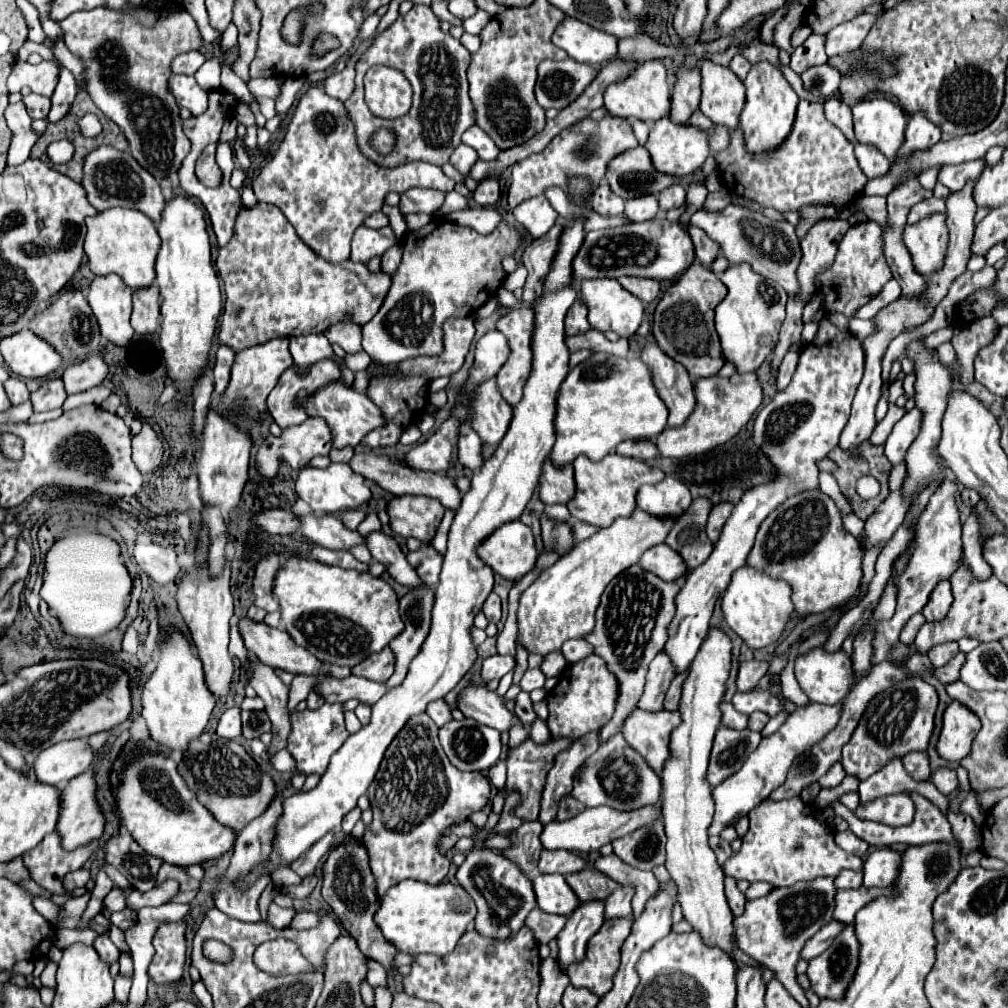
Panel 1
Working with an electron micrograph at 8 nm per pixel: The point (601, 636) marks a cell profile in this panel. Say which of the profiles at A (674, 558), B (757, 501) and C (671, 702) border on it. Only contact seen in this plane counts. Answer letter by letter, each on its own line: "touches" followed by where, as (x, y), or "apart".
A: touches (657, 575)
B: touches (673, 617)
C: apart

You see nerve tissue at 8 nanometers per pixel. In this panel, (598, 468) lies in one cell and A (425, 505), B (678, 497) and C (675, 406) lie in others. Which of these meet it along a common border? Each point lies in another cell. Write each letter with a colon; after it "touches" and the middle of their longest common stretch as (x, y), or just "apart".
A: apart
B: touches (642, 486)
C: apart

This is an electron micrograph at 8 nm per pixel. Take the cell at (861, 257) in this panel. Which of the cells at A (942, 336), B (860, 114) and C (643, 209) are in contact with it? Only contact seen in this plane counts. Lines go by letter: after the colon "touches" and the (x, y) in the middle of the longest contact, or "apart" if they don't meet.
A: apart
B: apart
C: apart

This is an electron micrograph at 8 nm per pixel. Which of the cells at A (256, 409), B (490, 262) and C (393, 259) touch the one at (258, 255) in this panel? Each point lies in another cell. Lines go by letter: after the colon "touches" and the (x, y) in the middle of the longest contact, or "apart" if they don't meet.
A: touches (262, 343)
B: touches (381, 303)
C: touches (385, 272)

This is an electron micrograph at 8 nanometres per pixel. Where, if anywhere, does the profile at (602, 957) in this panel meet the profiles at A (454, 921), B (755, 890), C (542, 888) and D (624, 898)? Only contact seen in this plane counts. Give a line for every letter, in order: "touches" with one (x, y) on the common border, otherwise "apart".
A: apart
B: apart
C: apart
D: touches (618, 917)

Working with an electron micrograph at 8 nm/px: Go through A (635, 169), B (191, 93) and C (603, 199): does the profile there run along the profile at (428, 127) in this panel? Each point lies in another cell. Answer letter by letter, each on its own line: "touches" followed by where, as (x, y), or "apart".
A: apart
B: apart
C: apart

